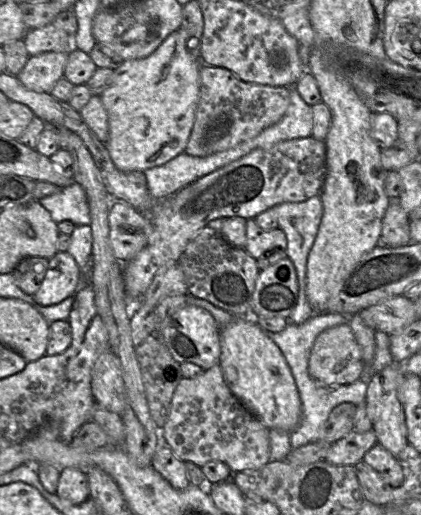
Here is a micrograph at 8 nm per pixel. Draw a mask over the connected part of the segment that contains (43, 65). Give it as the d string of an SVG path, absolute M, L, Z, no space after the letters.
M50 51L30 56L16 76L28 89L36 92L50 92L55 83L64 77L68 52Z

